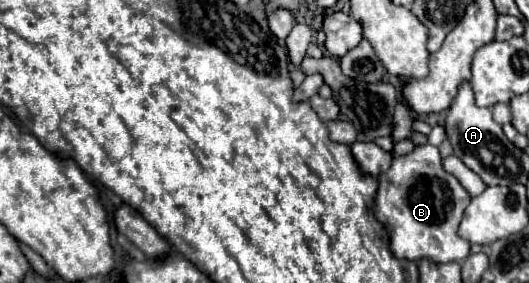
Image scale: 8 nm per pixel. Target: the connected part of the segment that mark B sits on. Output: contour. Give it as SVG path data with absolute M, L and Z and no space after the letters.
M425 143L417 145L409 155L395 157L391 167L379 175L379 191L375 197L375 217L387 227L391 237L391 251L399 259L419 261L419 259L431 259L435 263L447 263L447 261L463 261L469 257L469 243L457 235L457 227L463 219L463 211L467 209L471 201L471 195L463 189L463 185L443 169L443 159L439 155L439 149Z

